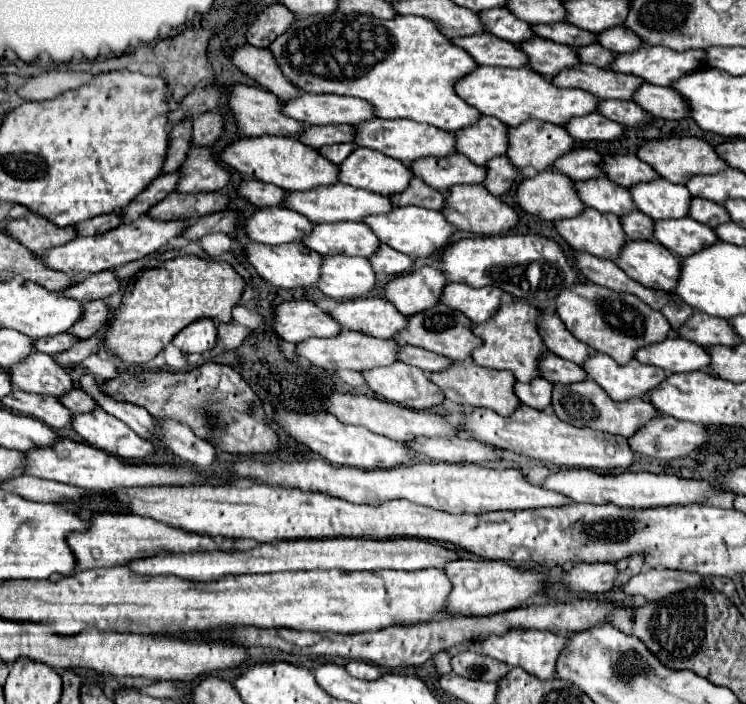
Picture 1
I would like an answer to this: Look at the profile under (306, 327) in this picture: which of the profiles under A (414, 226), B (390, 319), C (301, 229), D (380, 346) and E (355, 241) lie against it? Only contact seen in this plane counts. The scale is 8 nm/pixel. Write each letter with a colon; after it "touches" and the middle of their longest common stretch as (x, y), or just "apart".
A: apart
B: touches (334, 319)
C: apart
D: touches (320, 337)
E: apart

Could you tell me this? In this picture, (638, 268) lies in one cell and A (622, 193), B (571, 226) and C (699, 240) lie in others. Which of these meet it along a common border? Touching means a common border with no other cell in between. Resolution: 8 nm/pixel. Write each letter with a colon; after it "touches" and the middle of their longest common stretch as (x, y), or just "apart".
A: apart
B: touches (622, 249)
C: touches (667, 248)

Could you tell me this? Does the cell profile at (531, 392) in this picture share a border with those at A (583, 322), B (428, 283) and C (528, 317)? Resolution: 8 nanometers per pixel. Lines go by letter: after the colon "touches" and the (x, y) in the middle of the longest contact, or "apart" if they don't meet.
A: apart
B: apart
C: touches (528, 380)

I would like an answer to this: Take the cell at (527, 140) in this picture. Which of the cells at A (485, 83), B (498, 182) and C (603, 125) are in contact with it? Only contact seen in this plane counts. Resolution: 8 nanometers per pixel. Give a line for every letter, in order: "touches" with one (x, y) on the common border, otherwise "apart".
A: touches (536, 119)
B: touches (511, 161)
C: touches (571, 135)

